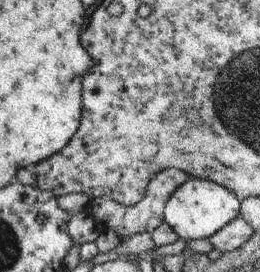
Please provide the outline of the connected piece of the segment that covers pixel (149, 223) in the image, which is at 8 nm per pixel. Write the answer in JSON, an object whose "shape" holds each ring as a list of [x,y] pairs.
{"shape":[[[161,170],[150,178],[146,190],[144,190],[144,194],[142,194],[142,198],[138,202],[133,205],[124,206],[108,197],[93,198],[89,201],[90,214],[92,214],[94,222],[100,228],[110,228],[116,234],[116,238],[120,240],[130,238],[133,234],[141,232],[152,234],[152,231],[162,224],[163,208],[166,201],[179,191],[188,178],[190,177],[184,174],[184,172],[180,172],[180,170]]]}

